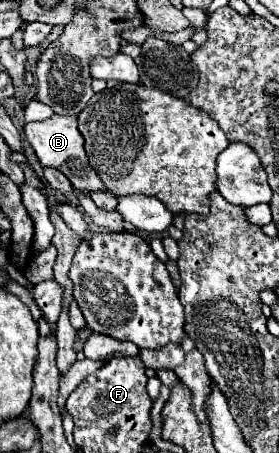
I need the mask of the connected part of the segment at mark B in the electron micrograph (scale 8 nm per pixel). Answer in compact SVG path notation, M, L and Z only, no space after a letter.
M54 114L52 118L42 120L42 122L30 122L24 126L24 136L30 142L30 146L34 148L40 166L42 168L58 168L72 182L74 190L86 190L86 192L106 190L102 186L102 180L98 178L98 174L88 164L88 158L84 152L84 138L78 132L76 116Z

